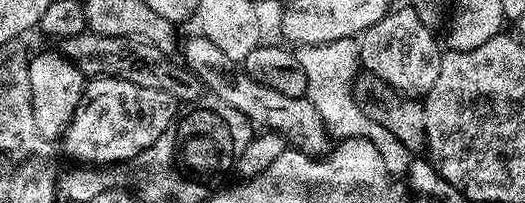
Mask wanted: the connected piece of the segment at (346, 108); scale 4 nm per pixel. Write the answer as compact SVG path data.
M342 38L333 40L329 44L321 46L305 46L298 51L301 60L301 68L305 68L305 80L307 81L307 93L305 97L317 108L321 120L327 125L327 133L332 139L364 138L369 140L381 152L381 160L385 160L385 168L389 168L392 176L406 175L413 161L413 152L393 136L381 124L373 124L365 112L357 104L357 100L351 91L351 85L355 83L356 74L360 73L359 43L355 38Z

